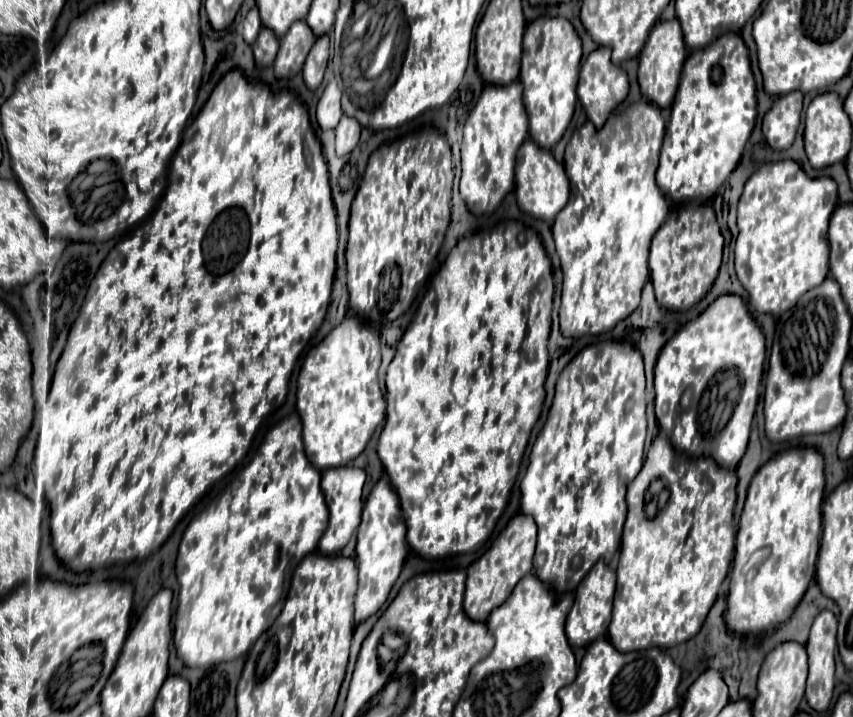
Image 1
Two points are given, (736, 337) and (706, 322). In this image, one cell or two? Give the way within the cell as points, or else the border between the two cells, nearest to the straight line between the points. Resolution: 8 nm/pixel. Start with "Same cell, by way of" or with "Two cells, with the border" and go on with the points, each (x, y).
Same cell, by way of (710, 338)

